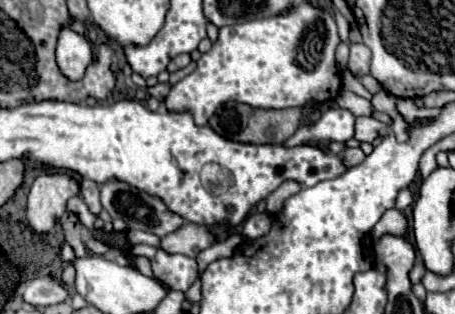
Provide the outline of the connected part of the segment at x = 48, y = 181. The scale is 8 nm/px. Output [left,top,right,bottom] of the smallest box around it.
[27,174,79,234]

